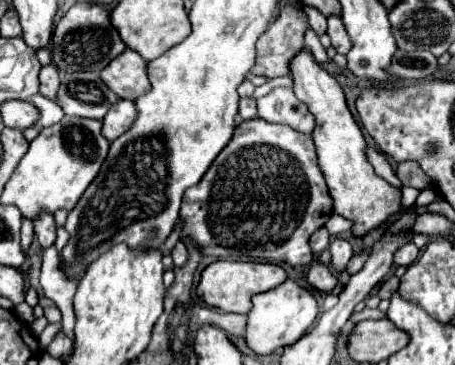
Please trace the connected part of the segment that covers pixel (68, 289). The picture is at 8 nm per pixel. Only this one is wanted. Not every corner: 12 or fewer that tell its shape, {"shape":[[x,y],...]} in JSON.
{"shape":[[55,245],[43,249],[41,287],[63,313],[63,331],[73,339],[73,295]]}

